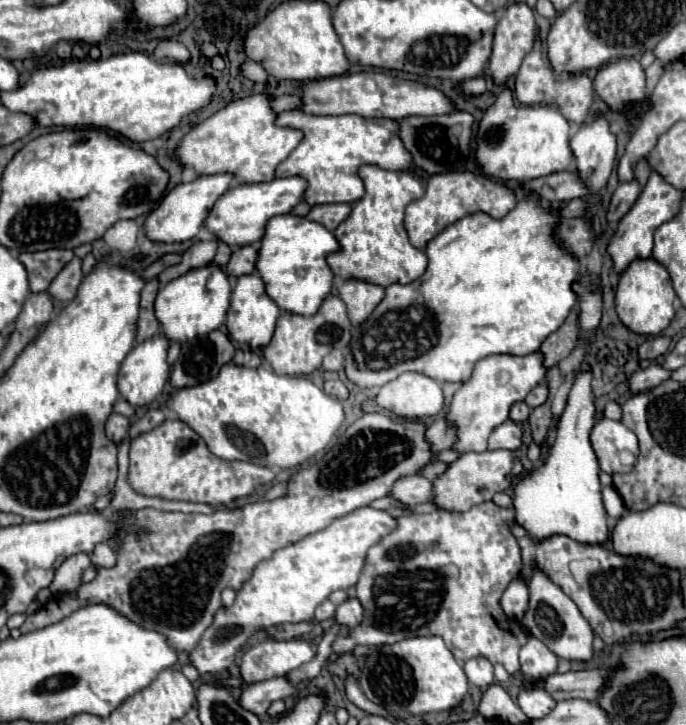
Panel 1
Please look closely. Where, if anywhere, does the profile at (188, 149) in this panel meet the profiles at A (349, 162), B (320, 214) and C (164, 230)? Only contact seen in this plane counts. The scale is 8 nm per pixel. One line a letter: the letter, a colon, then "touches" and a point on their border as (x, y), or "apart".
A: touches (294, 147)
B: apart
C: touches (218, 173)

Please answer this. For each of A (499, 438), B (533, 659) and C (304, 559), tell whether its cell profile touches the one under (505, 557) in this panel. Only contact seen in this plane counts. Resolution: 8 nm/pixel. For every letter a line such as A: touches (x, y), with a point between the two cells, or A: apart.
A: apart
B: touches (518, 654)
C: touches (368, 551)

